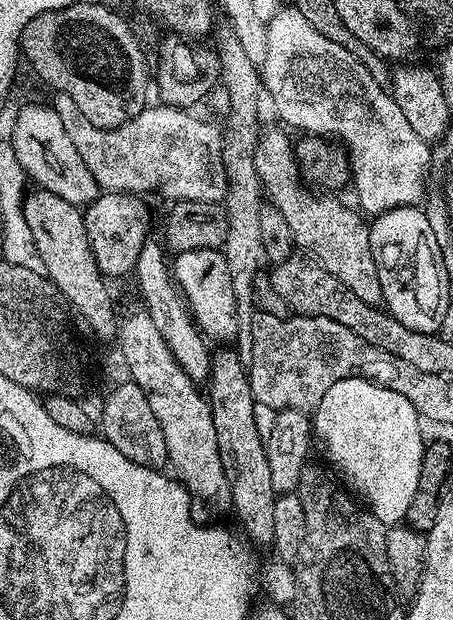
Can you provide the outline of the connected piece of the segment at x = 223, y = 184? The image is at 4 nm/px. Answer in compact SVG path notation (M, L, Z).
M59 92L51 95L50 105L58 112L58 120L66 127L66 132L78 151L78 156L82 156L82 164L90 168L90 176L100 185L101 191L114 194L135 194L143 195L143 190L152 190L158 186L168 200L185 202L186 200L198 200L199 202L219 202L223 203L227 192L227 176L223 170L222 146L223 136L221 127L212 122L203 122L200 118L195 118L195 113L188 110L179 110L177 106L165 106L163 104L152 106L145 105L144 111L134 120L130 120L121 126L115 126L109 130L98 128L82 116L82 108L70 100L70 96Z

